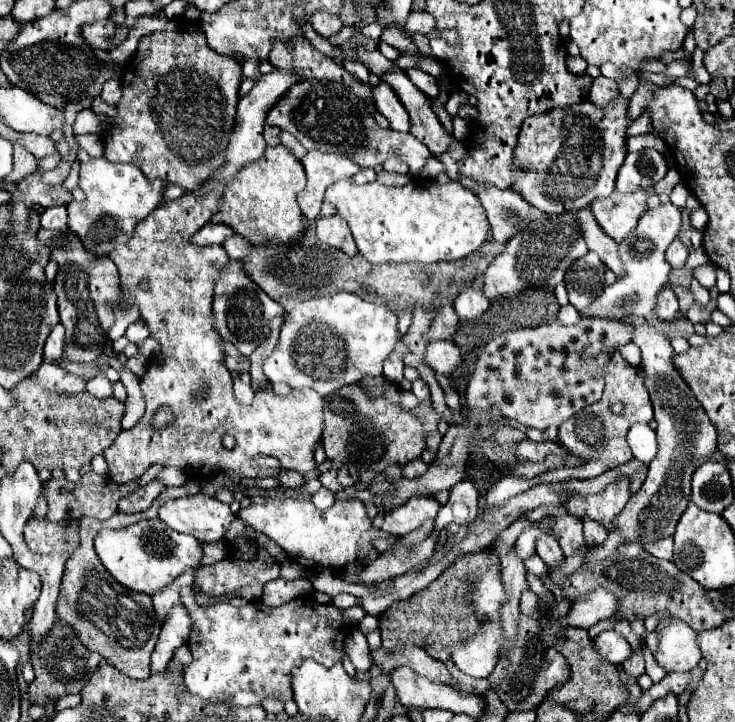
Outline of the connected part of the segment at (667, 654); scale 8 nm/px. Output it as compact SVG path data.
M669 621L659 631L659 649L655 661L667 671L691 671L703 659L697 645L697 631L685 621Z

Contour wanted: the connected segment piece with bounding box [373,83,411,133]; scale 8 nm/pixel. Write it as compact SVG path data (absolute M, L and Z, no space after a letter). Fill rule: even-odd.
M385 83L373 87L373 97L375 97L375 107L377 111L389 121L389 127L393 131L405 133L411 129L409 123L409 115L405 111L405 107L399 103L397 95L391 91L391 87L387 87Z

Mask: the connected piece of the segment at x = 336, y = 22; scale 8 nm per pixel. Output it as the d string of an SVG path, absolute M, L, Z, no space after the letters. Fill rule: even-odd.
M315 11L311 17L309 17L309 23L313 25L313 29L323 35L323 37L333 37L341 31L343 23L337 15L331 15L327 11Z

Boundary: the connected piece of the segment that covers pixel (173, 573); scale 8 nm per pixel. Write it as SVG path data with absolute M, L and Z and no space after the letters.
M145 519L115 531L101 529L95 537L95 551L105 569L115 577L115 581L131 591L149 595L175 581L185 569L197 567L203 557L201 543L195 537L171 531L159 519Z

